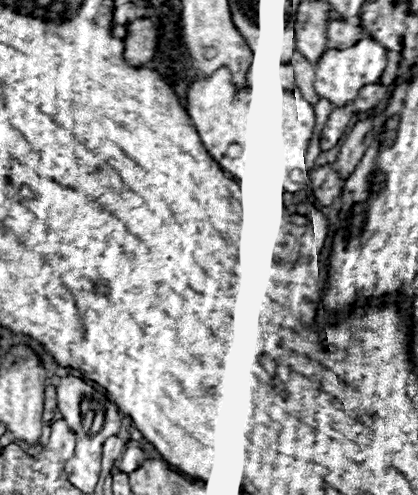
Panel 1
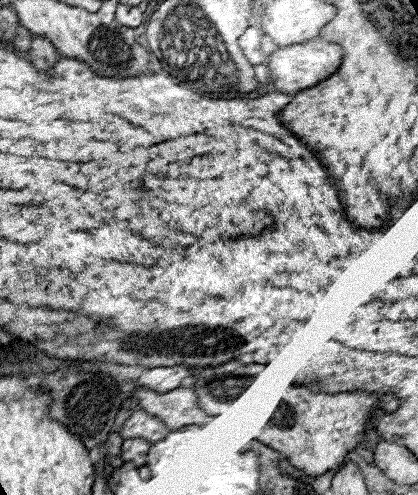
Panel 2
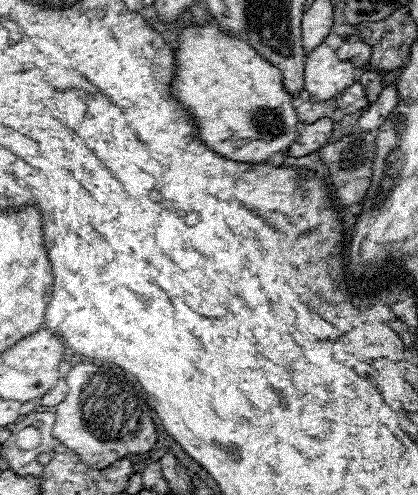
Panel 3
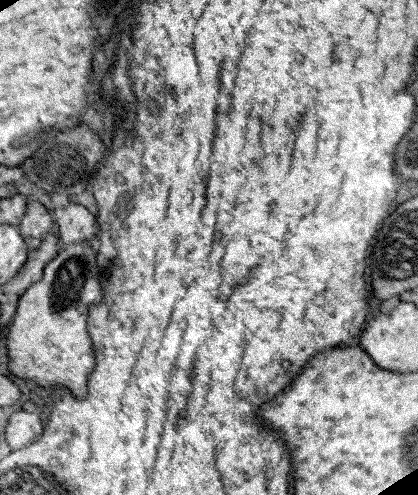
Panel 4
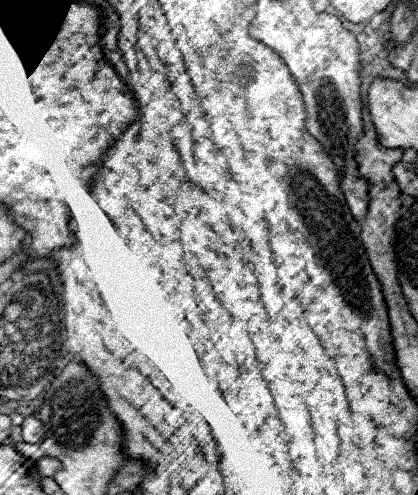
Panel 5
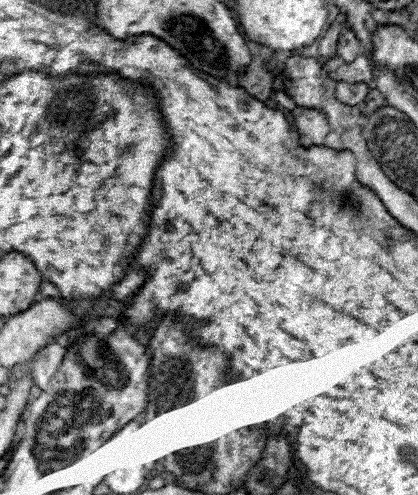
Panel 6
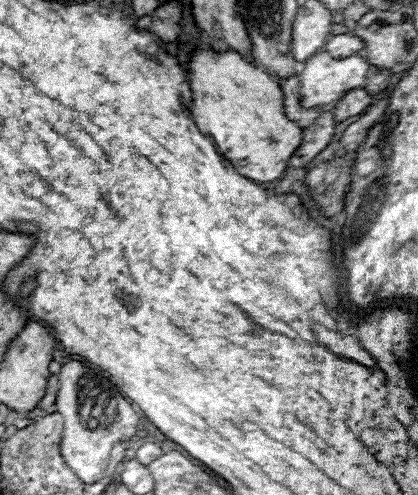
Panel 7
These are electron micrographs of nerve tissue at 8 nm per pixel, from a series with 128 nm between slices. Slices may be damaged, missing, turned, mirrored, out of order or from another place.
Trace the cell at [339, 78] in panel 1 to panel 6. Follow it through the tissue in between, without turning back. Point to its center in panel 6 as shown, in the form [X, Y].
[285, 16]

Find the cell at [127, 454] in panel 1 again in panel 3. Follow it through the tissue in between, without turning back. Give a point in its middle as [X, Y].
[179, 478]

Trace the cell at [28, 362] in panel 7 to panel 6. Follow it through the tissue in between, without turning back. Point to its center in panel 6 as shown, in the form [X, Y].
[10, 285]

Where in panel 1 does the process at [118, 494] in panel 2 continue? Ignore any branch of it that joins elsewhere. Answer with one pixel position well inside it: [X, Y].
[340, 35]

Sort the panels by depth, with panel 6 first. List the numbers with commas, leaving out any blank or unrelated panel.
6, 5, 2, 4, 3, 7, 1

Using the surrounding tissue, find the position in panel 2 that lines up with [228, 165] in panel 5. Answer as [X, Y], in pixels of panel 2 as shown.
[268, 282]

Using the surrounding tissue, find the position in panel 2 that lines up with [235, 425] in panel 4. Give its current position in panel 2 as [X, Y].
[370, 232]

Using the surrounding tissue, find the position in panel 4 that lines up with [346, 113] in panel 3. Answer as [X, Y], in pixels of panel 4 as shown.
[33, 202]

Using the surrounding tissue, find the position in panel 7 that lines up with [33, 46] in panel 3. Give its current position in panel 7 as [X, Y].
[32, 32]

